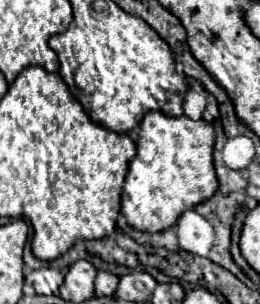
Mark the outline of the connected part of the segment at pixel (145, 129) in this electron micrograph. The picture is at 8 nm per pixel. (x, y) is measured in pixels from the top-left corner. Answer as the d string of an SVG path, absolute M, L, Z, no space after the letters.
M148 112L140 124L136 146L138 152L130 162L122 192L122 216L132 228L150 234L166 230L176 224L184 210L216 194L218 178L212 162L214 128L206 120Z

